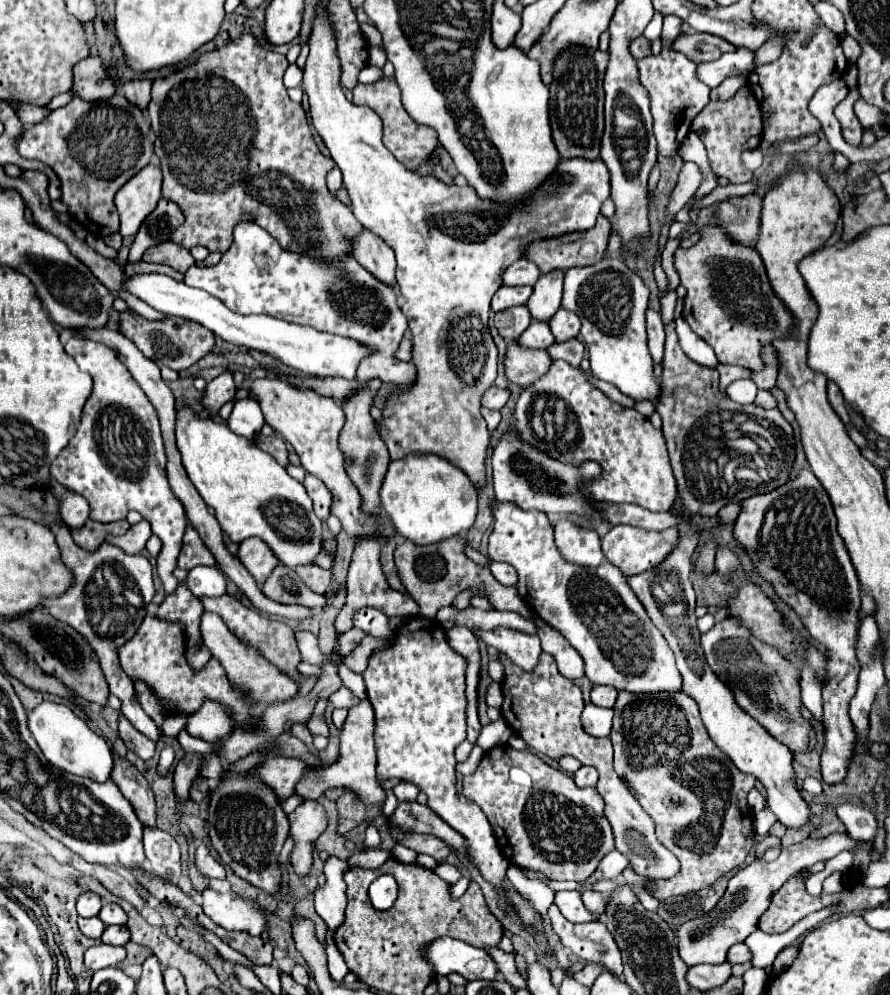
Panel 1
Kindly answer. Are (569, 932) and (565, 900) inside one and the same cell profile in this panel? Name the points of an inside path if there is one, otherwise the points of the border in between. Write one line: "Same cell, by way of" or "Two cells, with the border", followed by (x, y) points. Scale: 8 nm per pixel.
Two cells, with the border (554, 904), (557, 905), (557, 907), (559, 907), (561, 913), (569, 921), (580, 924), (601, 921)

